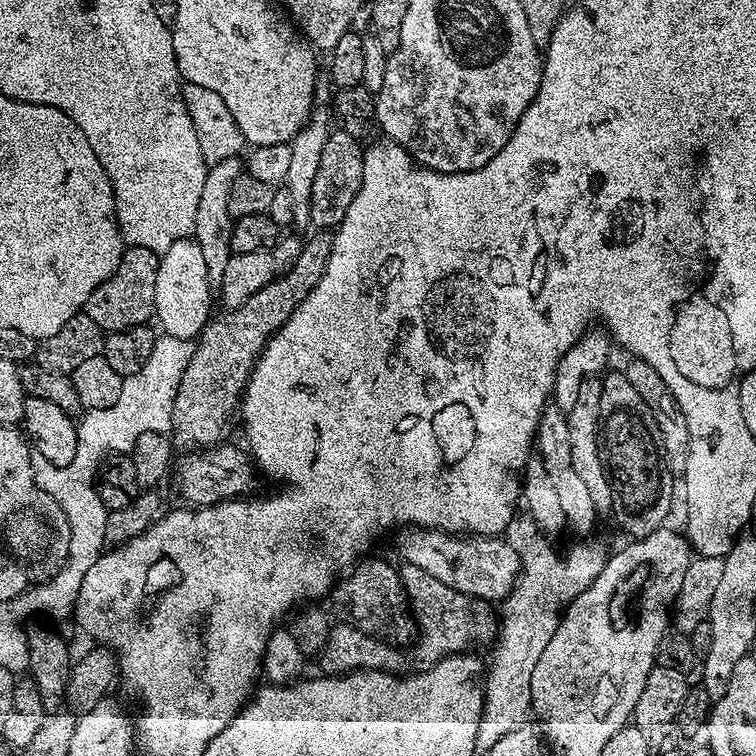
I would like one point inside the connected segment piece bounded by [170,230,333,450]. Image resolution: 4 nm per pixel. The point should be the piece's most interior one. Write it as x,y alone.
223,354

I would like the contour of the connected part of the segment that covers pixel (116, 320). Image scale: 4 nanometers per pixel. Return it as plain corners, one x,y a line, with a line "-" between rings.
125,247
114,274
99,284
94,294
90,294
82,309
83,315
94,318
94,322
106,334
148,324
154,316
154,284
157,281
159,262
157,253
145,248

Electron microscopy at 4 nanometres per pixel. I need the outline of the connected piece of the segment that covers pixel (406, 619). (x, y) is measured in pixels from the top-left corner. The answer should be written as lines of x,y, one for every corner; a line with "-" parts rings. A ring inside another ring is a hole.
363,560
337,579
330,592
330,601
332,600
333,606
340,611
339,619
343,623
387,644
404,646
411,636
413,639
417,635
418,629
412,619
408,595
400,581
400,573
384,560

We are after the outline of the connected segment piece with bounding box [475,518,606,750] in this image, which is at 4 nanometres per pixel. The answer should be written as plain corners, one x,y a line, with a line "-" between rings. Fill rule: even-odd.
513,518
508,523
506,539
520,559
520,577
516,580
511,594
502,601
498,608
498,635
491,649
492,661
487,661
486,671
482,676
484,685
484,709
478,722
475,747
486,750
502,738
502,734
510,734
510,730
523,728
529,723
532,712
530,698
530,674
534,674
534,666
538,666
538,658
542,658
542,650
554,638
554,630
558,630
560,618
565,608
572,603
572,599
582,594
594,582
604,568
606,552
596,544
576,544
565,556
560,557
552,549
553,541
539,531
532,520
528,518

